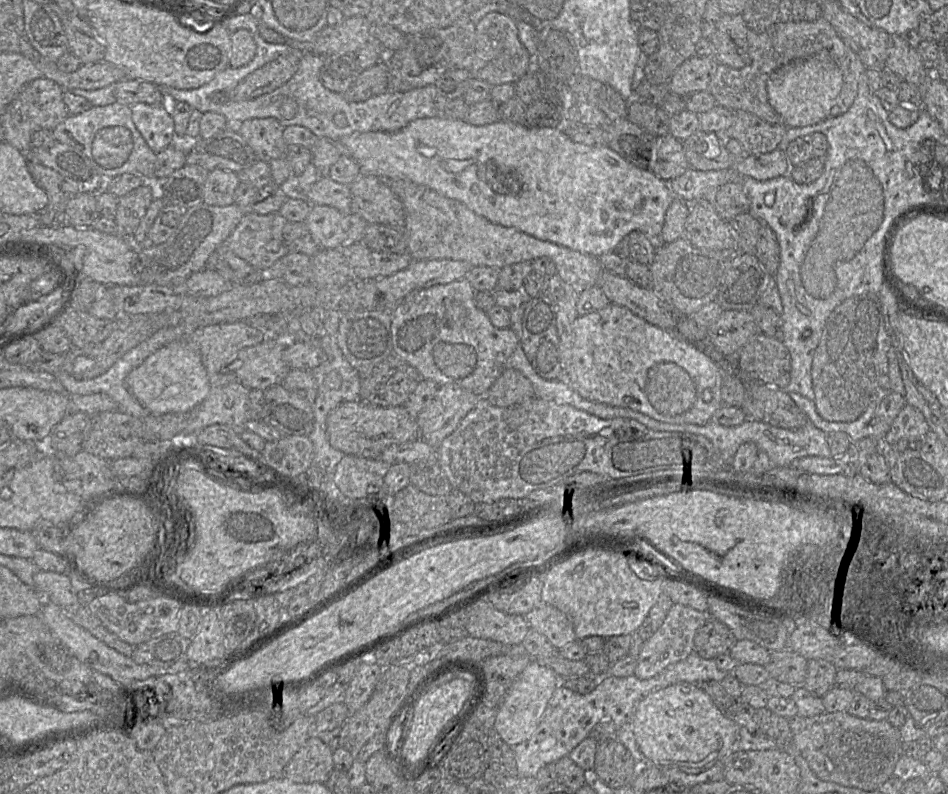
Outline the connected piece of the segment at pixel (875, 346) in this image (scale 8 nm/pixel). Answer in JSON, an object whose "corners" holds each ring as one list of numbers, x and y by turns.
{"corners":[[879,293,855,294,838,305,827,318,812,362,818,414,831,422,852,422,871,403,879,403,890,393,887,358,890,348]]}

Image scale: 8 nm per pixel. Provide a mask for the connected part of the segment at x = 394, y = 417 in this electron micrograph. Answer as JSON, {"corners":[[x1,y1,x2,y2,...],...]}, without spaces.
{"corners":[[343,402,336,406,327,416,327,438,330,445,344,454,379,459,382,452,394,444,402,444,420,438,416,416,412,416,404,406,381,407,367,402]]}

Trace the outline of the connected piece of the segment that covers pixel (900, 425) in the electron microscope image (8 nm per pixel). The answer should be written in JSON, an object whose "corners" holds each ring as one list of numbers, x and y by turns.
{"corners":[[906,404,886,433,883,445,885,447,893,447,901,439,908,439,909,442,921,441,929,430,922,413]]}

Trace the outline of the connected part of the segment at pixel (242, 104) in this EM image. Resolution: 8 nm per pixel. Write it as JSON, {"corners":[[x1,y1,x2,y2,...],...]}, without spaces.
{"corners":[[253,21,253,31,250,32,256,43,256,53,253,60,240,68,228,67,219,72,210,82,195,89,176,89,169,86,158,86,170,102,185,102,201,113,216,112,226,119,226,129,239,132,242,123,247,119,273,117,283,127,300,125,308,128,318,138,327,137,334,142,353,133,364,132,396,132,410,122,431,118,438,115,434,105,434,96,438,94,434,85,414,88,405,92,387,90,382,94,372,96,363,102,349,102,343,94,333,92,323,86,320,81,320,69,323,66,323,56,305,52,301,55,296,73,284,84,272,92,245,101,219,101,220,92,231,91,239,82,266,64,270,52,277,51,279,46,266,42,258,31,259,21]]}

